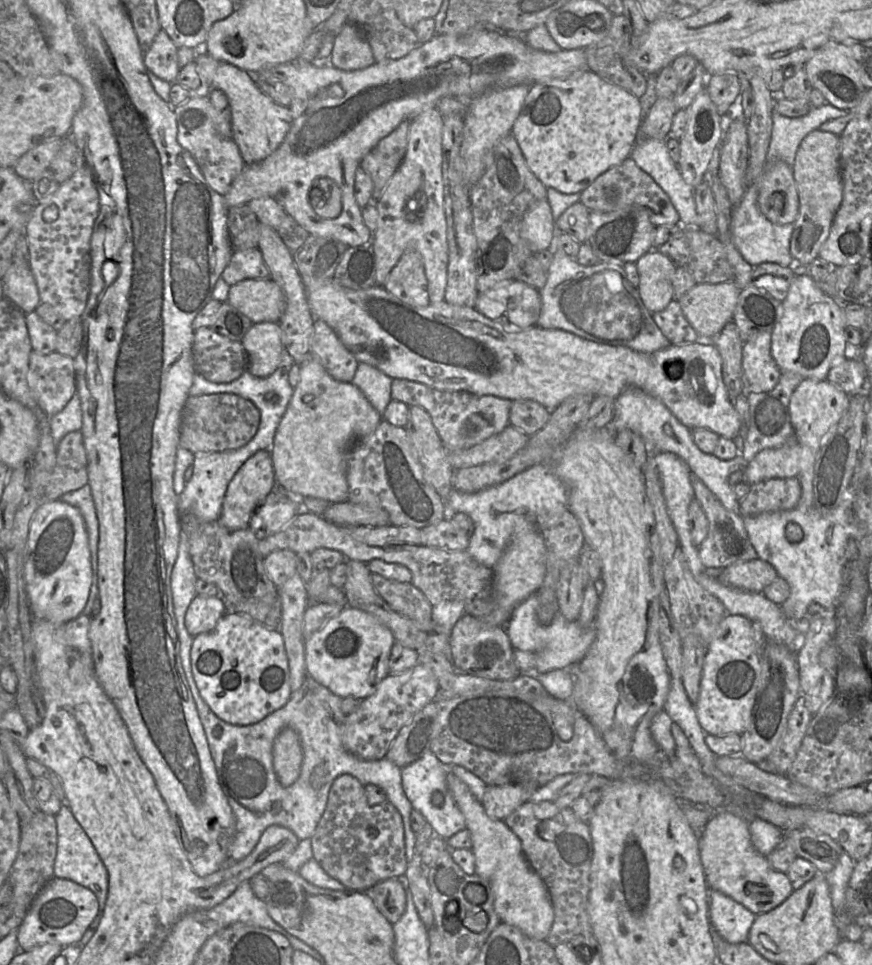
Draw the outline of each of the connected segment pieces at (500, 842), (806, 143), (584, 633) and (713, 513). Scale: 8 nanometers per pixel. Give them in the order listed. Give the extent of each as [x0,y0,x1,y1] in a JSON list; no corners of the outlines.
[[447,772,554,940],[790,129,843,265],[504,593,595,673],[692,474,758,572]]

